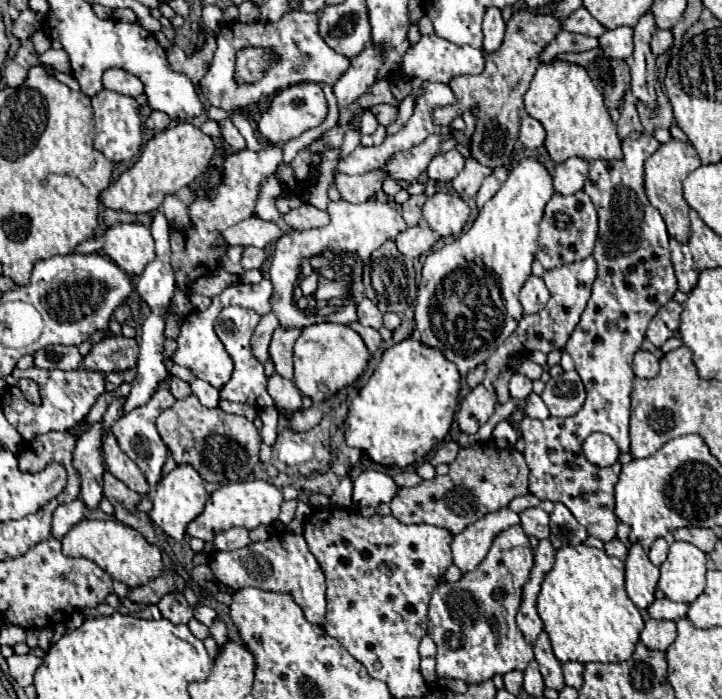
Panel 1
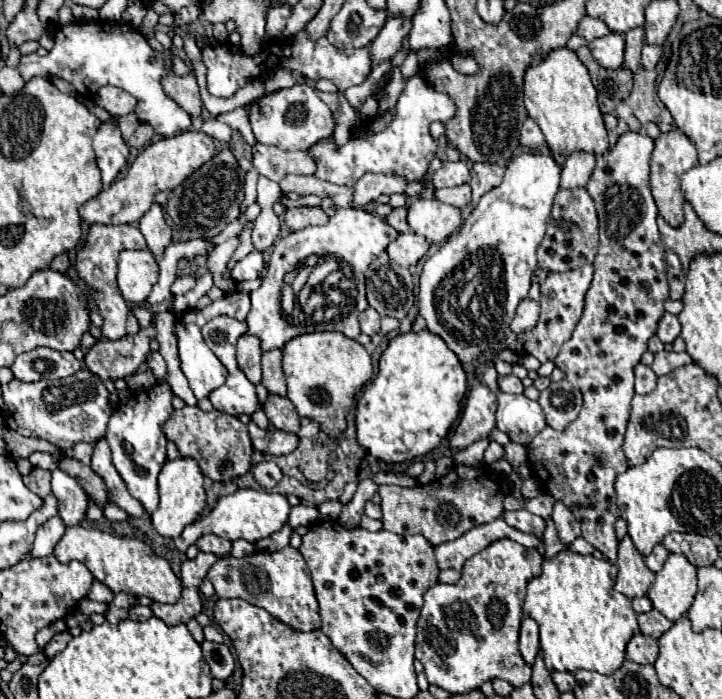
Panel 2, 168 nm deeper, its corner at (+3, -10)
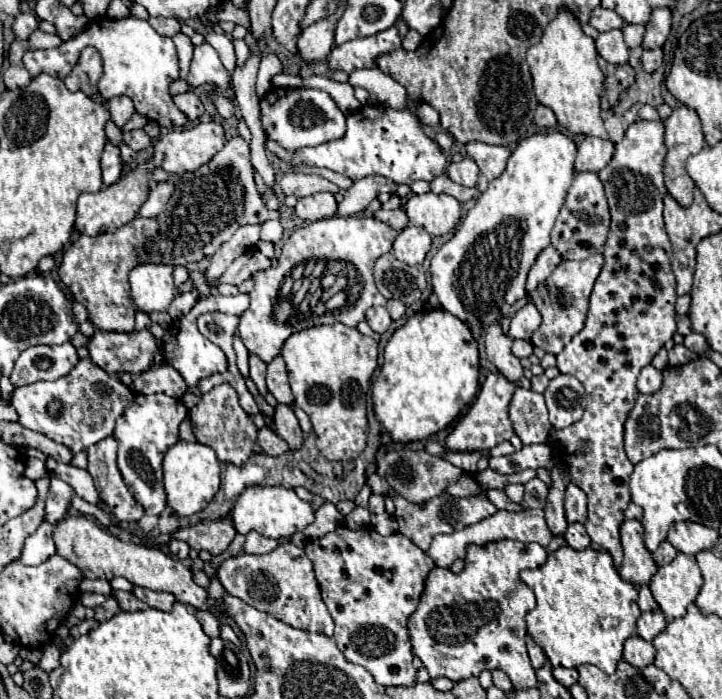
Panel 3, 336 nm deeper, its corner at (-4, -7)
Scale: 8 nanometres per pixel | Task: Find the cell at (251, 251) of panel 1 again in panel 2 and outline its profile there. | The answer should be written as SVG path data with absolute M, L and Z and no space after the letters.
M249 254L249 256L245 256L243 260L239 260L233 266L231 276L237 282L241 282L241 280L255 280L255 278L259 278L261 270L263 270L263 258L261 258L261 254Z

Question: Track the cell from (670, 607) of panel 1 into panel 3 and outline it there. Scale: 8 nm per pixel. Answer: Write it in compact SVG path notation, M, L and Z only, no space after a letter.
M658 609L658 611L648 611L648 613L642 613L640 621L638 621L638 627L636 627L636 633L642 635L644 631L650 631L650 639L656 637L664 627L666 627L666 617L664 613Z

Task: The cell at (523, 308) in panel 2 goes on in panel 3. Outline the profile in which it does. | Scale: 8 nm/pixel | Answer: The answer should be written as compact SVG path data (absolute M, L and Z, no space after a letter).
M528 303L524 305L510 321L510 329L508 329L508 335L512 339L530 339L532 333L540 327L542 323L542 317L540 317L540 311L536 309L534 303Z

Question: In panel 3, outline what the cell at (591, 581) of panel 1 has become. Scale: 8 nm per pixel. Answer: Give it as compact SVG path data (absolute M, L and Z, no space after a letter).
M568 545L552 551L542 567L536 571L522 571L520 579L534 591L536 607L526 613L526 627L528 635L544 649L548 661L558 667L580 667L584 663L592 663L612 675L616 671L616 663L622 659L622 645L628 637L636 633L636 621L640 617L638 609L638 589L620 579L612 557L608 551L594 551L582 549L576 551Z

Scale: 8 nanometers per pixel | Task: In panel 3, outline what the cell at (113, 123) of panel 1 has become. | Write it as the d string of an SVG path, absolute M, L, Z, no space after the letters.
M106 143L104 153L102 153L102 181L104 185L112 185L120 179L120 175L122 175L120 149L114 147L112 143Z

